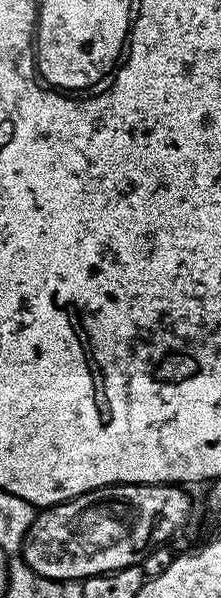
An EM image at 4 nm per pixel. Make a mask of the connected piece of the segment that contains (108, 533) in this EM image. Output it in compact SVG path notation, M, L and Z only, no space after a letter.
M113 484L80 494L63 504L52 504L35 515L22 540L21 559L36 574L59 582L81 582L96 574L141 565L142 557L153 548L165 545L169 536L176 535L185 526L190 516L190 496L186 492L189 491L185 487L172 484Z

